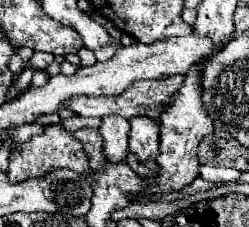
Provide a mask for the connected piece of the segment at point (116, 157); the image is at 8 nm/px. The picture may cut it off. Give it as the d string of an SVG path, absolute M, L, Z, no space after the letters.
M108 115L102 117L100 125L100 135L104 137L104 155L108 163L124 163L130 147L128 147L128 131L130 131L130 121L118 115Z

